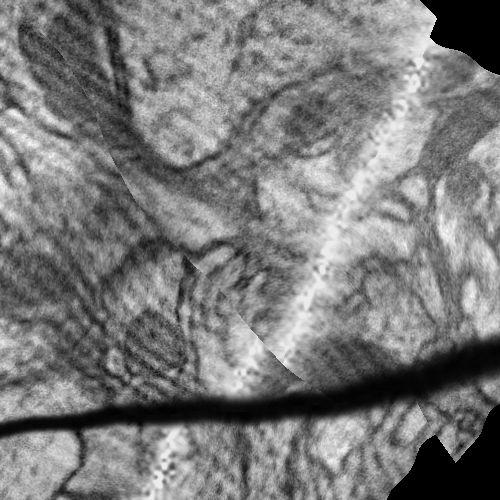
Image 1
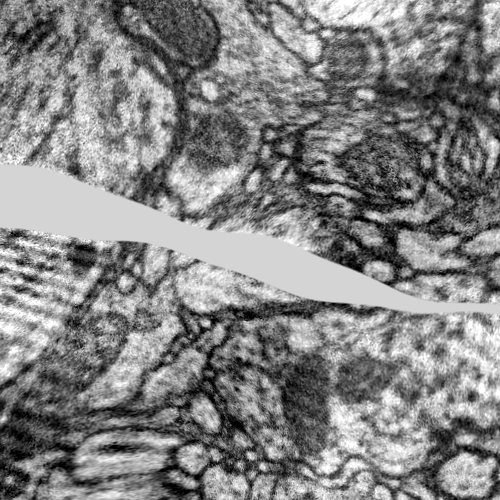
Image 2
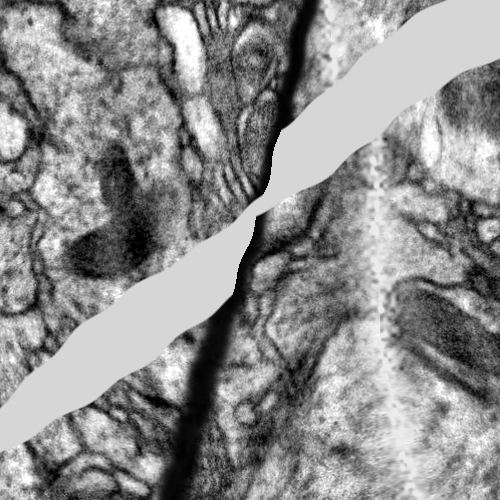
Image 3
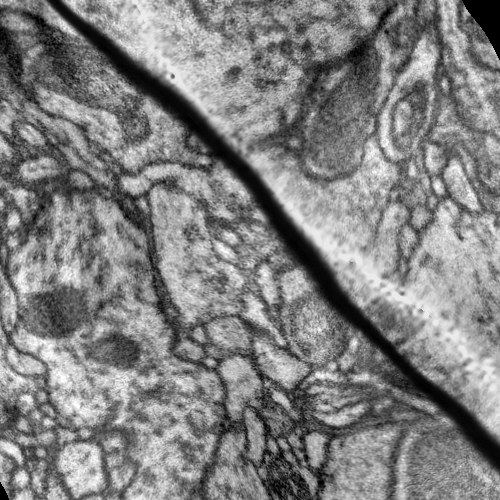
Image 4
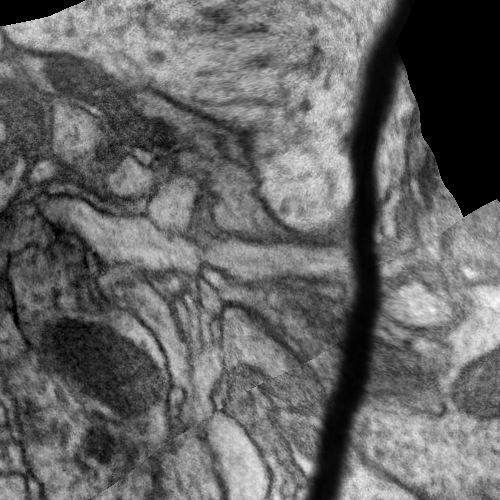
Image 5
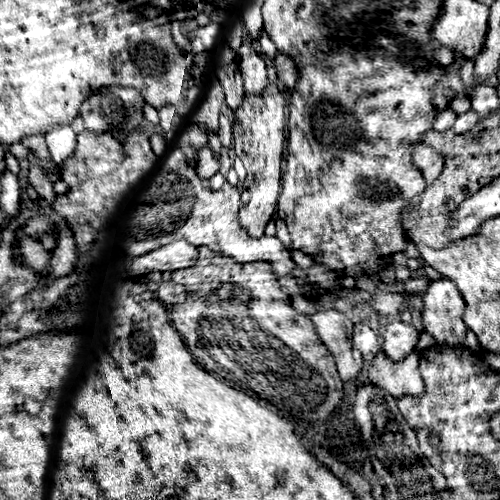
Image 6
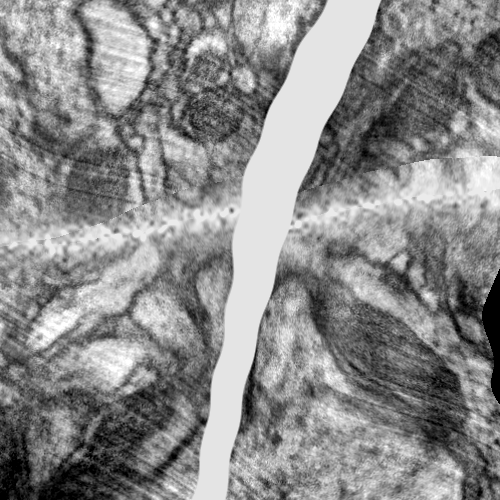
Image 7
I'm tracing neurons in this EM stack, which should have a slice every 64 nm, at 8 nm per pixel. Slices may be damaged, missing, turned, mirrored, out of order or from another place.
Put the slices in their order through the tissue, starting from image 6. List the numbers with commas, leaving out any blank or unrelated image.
6, 4, 2, 3, 1, 5, 7

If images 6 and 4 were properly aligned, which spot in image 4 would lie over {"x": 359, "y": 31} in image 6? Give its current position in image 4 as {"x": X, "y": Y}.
{"x": 143, "y": 410}

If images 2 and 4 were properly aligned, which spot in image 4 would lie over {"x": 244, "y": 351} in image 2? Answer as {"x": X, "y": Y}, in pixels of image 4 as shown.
{"x": 117, "y": 241}

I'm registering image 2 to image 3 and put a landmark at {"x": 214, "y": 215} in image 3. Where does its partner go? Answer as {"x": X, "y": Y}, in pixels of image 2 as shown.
{"x": 326, "y": 237}

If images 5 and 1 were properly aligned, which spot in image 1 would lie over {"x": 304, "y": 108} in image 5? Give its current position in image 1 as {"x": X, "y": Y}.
{"x": 234, "y": 69}

